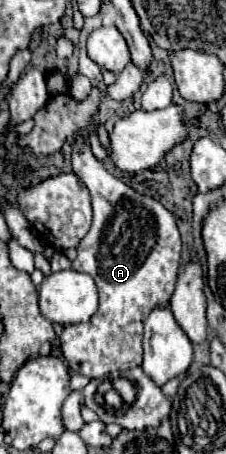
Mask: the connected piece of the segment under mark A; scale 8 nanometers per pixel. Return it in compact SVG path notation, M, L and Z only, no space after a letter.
M76 136L72 140L72 164L74 164L74 174L90 190L94 208L94 222L90 232L80 242L76 268L94 278L100 292L100 306L96 314L90 318L90 322L78 326L72 324L64 328L60 336L60 350L72 372L88 378L100 378L108 376L108 372L128 370L142 364L144 320L148 318L154 306L168 306L168 300L174 292L178 264L180 264L180 234L172 212L166 210L156 198L138 194L130 186L126 186L120 178L112 176L102 166L102 162L94 158L90 144L86 142L84 136Z

